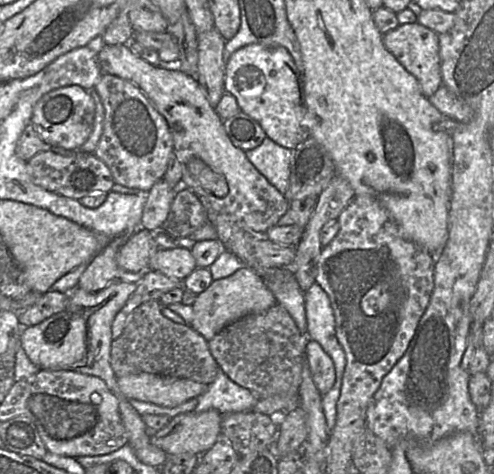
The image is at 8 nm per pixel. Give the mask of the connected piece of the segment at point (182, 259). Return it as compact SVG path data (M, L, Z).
M184 247L159 249L150 260L149 270L183 280L197 268L191 250Z

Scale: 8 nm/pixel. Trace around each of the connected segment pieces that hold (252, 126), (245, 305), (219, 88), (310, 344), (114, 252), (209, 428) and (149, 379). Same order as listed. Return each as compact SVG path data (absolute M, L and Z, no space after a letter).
M241 110L224 120L223 126L231 142L243 151L258 147L266 138L260 124Z
M244 267L226 278L213 280L205 291L197 295L192 305L193 320L190 326L209 341L227 325L247 315L265 312L276 303L263 279L252 269Z
M214 27L197 34L198 67L196 80L215 109L224 90L224 45L226 40Z
M309 339L306 344L306 363L319 392L322 395L329 392L335 383L334 362L313 339Z
M125 231L111 240L105 249L90 262L80 277L77 288L87 292L98 292L113 283L137 283L144 272L129 272L123 270L117 263L120 249L135 231Z
M215 409L179 414L150 440L168 456L189 453L201 457L216 443L222 419L223 415Z
M151 373L117 377L117 385L129 400L150 402L163 407L176 407L199 397L208 389L207 384L194 380Z

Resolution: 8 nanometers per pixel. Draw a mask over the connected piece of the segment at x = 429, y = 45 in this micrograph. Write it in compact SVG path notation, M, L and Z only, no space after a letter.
M419 22L399 24L395 29L383 34L386 49L419 82L422 93L429 97L443 84L439 55L439 35Z

